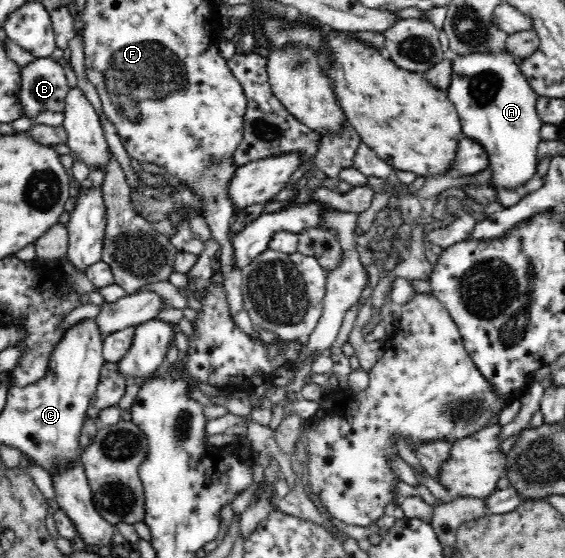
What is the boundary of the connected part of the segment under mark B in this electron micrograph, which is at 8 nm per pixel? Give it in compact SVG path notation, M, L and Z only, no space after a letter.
M51 56L48 58L36 58L32 64L24 66L20 70L22 84L19 85L18 100L22 103L22 115L36 116L40 111L63 112L65 98L70 90L61 63Z

